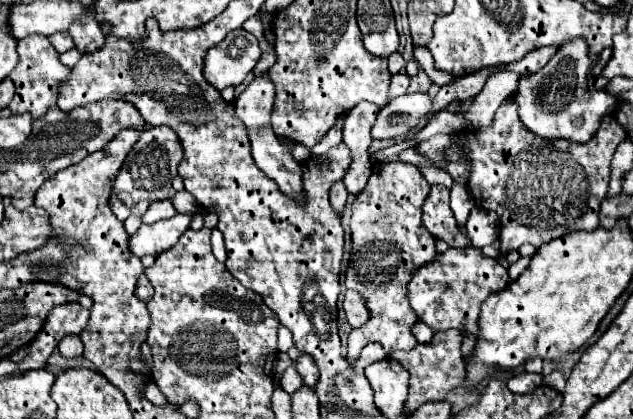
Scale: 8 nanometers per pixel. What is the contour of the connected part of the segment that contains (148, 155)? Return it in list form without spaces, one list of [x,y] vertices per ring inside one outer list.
[[[160,126],[142,132],[138,142],[132,146],[132,152],[128,152],[114,182],[110,208],[118,216],[118,220],[126,220],[130,214],[142,216],[154,200],[168,198],[172,190],[172,180],[178,174],[176,170],[180,160],[182,160],[182,146],[172,128]]]

